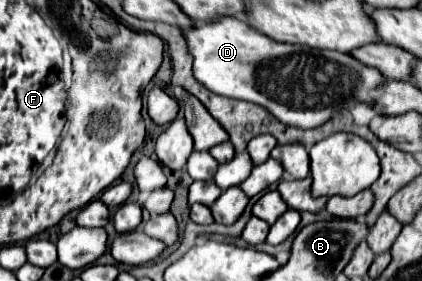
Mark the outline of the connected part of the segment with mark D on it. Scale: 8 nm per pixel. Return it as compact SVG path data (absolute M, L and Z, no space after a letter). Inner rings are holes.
M224 16L216 22L196 24L196 28L184 30L184 36L190 46L190 54L194 56L194 76L200 84L204 84L210 92L226 98L246 100L266 108L278 122L294 128L318 128L326 124L334 114L346 108L350 102L362 102L372 106L378 98L378 88L386 82L384 74L372 66L358 62L352 54L318 50L310 46L294 46L282 44L266 34L260 34L256 28L248 26L248 22Z

